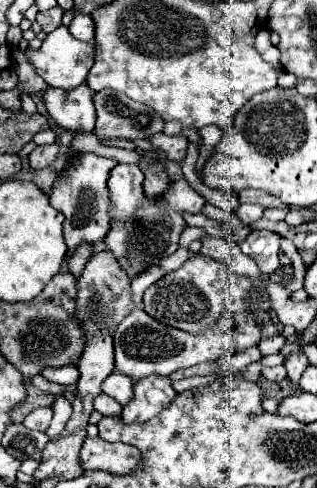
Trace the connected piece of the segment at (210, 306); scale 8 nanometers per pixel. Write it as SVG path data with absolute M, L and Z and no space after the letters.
M194 255L180 269L166 273L160 281L152 283L146 289L144 311L162 323L186 331L204 331L204 327L214 325L222 313L232 311L236 319L234 343L236 349L244 351L252 345L258 345L260 341L260 327L254 321L254 317L246 311L250 289L252 289L252 279L238 277L226 263L220 263L206 255Z

